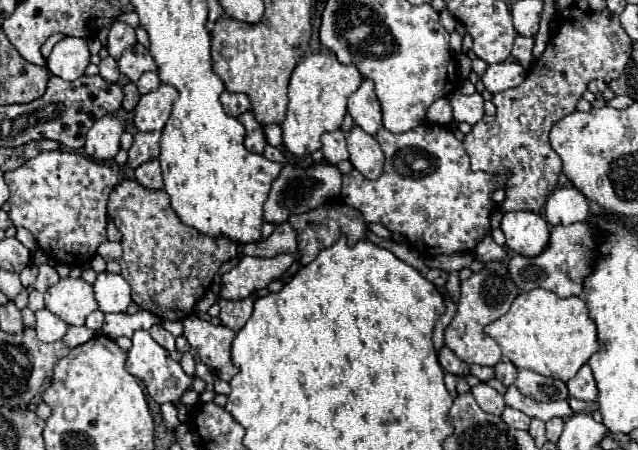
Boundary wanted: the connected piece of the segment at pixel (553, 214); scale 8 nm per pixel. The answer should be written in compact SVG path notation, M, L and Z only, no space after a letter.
M575 187L555 189L545 203L545 217L551 225L571 225L589 217L589 201Z

